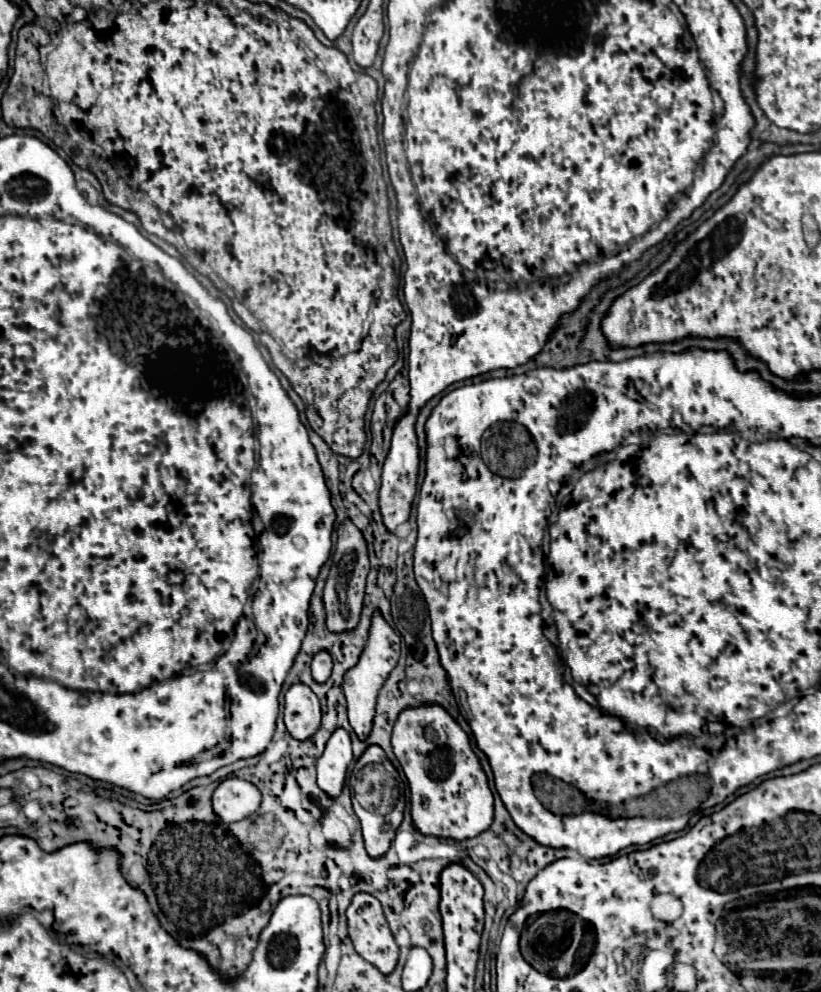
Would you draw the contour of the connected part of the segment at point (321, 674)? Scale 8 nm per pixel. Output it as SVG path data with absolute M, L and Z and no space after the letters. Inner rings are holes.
M319 650L319 652L313 656L313 662L311 662L313 678L315 678L317 682L325 682L325 680L331 676L331 668L333 668L333 662L331 662L329 652Z

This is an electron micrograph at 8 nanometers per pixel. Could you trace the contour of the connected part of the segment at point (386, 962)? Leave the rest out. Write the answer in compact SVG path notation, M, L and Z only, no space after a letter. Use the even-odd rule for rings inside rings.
M365 892L355 894L351 900L351 906L347 908L347 924L349 924L349 938L357 954L363 956L367 962L371 962L375 968L379 968L383 974L391 974L399 958L399 946L395 944L395 938L387 926L381 902L375 896Z

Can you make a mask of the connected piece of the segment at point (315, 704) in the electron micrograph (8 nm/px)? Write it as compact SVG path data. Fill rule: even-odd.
M293 684L285 692L285 726L297 740L311 738L321 722L319 700L307 684Z

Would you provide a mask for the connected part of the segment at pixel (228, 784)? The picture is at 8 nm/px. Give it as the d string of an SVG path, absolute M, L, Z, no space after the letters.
M241 778L223 780L211 796L213 812L227 824L251 816L259 804L261 792L251 782Z

